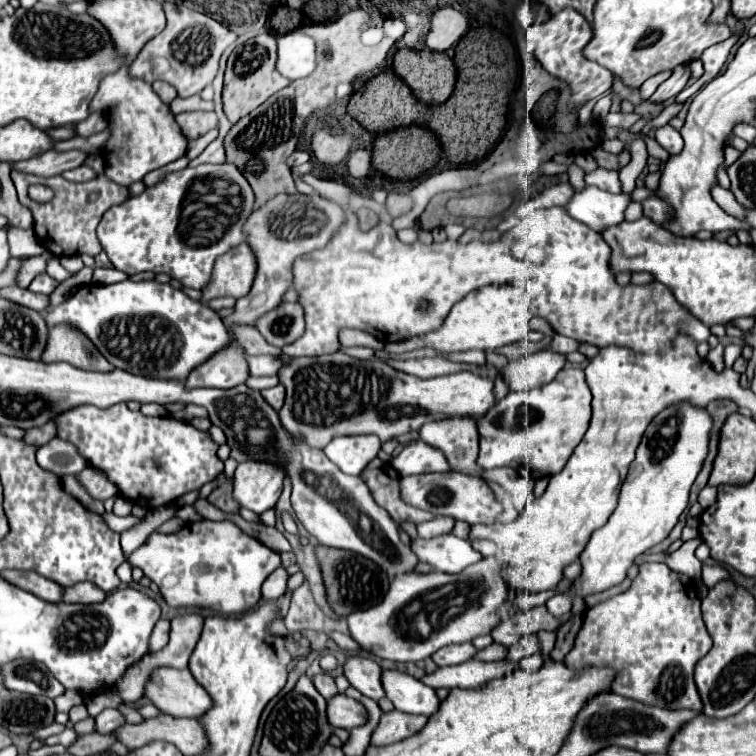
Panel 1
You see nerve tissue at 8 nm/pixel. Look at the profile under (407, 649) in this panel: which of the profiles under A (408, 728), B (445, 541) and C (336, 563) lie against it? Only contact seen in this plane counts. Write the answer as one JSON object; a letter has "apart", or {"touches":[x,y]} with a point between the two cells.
{"A":"apart","B":{"touches":[457,572]},"C":{"touches":[372,605]}}

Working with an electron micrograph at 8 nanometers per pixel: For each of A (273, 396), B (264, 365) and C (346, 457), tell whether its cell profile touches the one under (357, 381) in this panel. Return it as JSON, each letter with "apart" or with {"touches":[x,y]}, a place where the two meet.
{"A":{"touches":[284,397]},"B":{"touches":[281,364]},"C":{"touches":[355,435]}}

